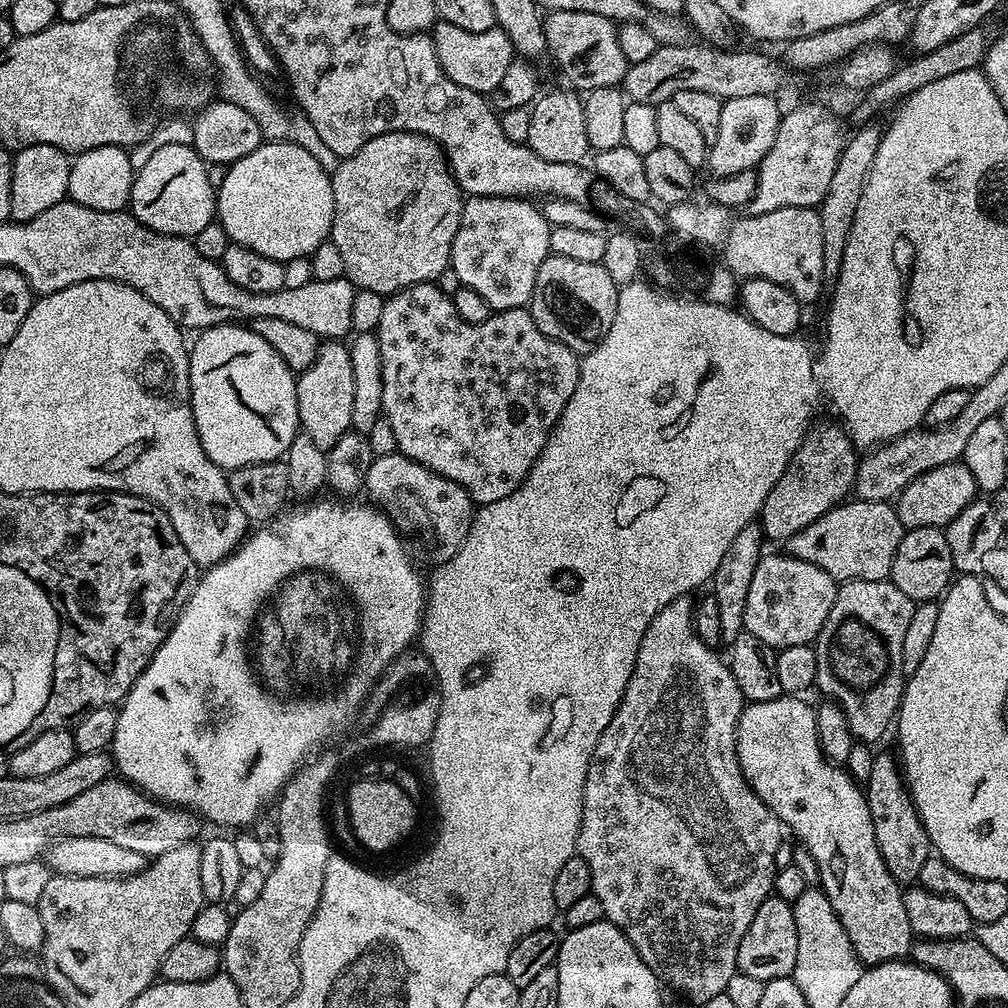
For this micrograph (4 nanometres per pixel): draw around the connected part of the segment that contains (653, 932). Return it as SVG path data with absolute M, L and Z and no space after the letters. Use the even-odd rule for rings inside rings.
M679 596L674 602L667 604L660 613L648 623L646 634L642 634L642 642L638 646L638 654L634 662L634 670L630 674L630 682L620 699L618 710L606 726L602 738L598 738L598 746L592 755L592 761L586 774L584 793L582 794L582 822L576 839L578 855L590 866L592 879L591 895L602 902L604 919L612 924L638 950L642 962L650 966L661 985L681 992L690 1003L703 1006L714 998L714 994L722 994L738 971L738 946L742 946L742 938L746 938L746 930L750 930L750 922L754 922L754 914L758 914L758 906L768 896L773 895L778 871L775 855L782 841L782 825L775 816L754 794L754 790L746 782L742 774L742 766L738 762L736 749L736 731L738 718L744 713L746 701L742 690L738 690L738 682L734 682L734 674L727 663L710 646L708 640L698 638L694 623L694 604L688 596Z

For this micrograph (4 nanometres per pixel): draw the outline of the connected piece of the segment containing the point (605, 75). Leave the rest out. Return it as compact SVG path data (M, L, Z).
M582 10L549 11L544 16L544 33L548 43L547 55L552 55L553 62L560 67L561 74L573 84L569 84L573 89L587 94L596 88L623 85L629 62L626 54L622 54L617 21L602 14L590 14Z

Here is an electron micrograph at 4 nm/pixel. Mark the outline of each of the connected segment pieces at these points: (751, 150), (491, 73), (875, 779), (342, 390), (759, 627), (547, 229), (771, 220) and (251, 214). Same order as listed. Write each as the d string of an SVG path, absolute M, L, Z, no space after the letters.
M753 94L750 98L730 98L724 101L722 106L722 122L718 126L718 138L708 150L707 171L712 171L711 175L716 178L751 172L766 158L770 146L774 146L774 138L778 134L778 126L782 115L782 108L776 105L777 97L775 95L763 96L762 94Z
M440 22L431 29L430 35L444 75L458 82L458 86L466 86L466 90L491 94L514 59L510 38L495 26L485 32L471 32L462 30L462 26Z
M888 752L875 753L873 770L866 783L866 795L870 806L870 818L874 818L878 850L882 854L882 862L886 862L886 870L890 870L890 874L901 886L915 885L920 879L926 858L933 855L934 845L926 834L924 823L920 821L909 785L893 753L892 756Z
M321 343L314 362L296 376L296 397L303 435L308 436L314 446L326 450L350 431L354 414L354 369L350 367L347 343Z
M787 554L761 555L758 566L754 566L754 578L750 578L750 594L746 594L744 631L777 650L812 644L830 614L830 606L834 606L837 587L833 576L808 560Z
M468 196L464 202L458 234L454 234L450 267L459 283L486 298L489 309L505 312L511 308L523 308L532 299L534 282L538 278L538 266L550 255L550 234L553 225L549 224L539 207L524 198L514 196Z
M783 208L770 214L757 216L745 215L731 225L728 235L722 241L724 248L723 263L737 278L766 278L770 282L778 282L778 286L786 286L790 294L797 296L801 302L816 300L824 288L824 251L822 250L822 222L816 208Z
M261 143L258 150L254 150L250 154L246 154L246 158L235 160L227 165L224 181L219 181L218 191L216 193L216 210L218 213L218 222L226 230L229 241L233 244L241 244L250 250L258 250L258 254L266 254L266 258L274 258L275 260L285 262L299 256L311 256L312 252L318 245L325 243L329 239L332 231L332 219L334 218L334 190L332 189L331 175L318 164L317 159L313 157L309 151L304 150L302 146L293 143Z

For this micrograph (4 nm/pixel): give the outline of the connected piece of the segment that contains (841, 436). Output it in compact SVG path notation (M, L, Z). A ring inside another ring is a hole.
M816 422L809 427L782 478L778 478L778 482L774 482L774 490L766 494L764 504L760 507L758 523L760 531L769 541L786 542L798 534L798 530L806 530L810 522L822 518L822 514L835 508L853 491L858 452L848 437L848 429L843 423L835 423Z

